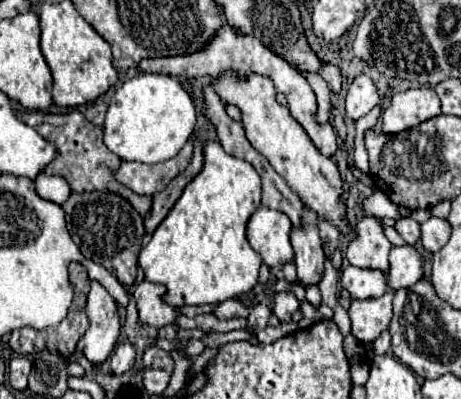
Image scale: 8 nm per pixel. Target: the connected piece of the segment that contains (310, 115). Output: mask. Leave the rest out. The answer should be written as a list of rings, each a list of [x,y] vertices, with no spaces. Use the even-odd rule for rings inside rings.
[[[222,25],[202,51],[196,51],[196,53],[190,53],[190,55],[144,59],[144,61],[140,61],[138,69],[142,73],[162,73],[162,75],[170,75],[170,77],[176,75],[176,77],[184,77],[184,79],[202,77],[202,75],[216,77],[218,73],[228,71],[228,69],[234,69],[234,71],[238,71],[242,75],[248,75],[248,73],[266,75],[266,77],[270,77],[274,81],[276,91],[280,91],[280,93],[286,95],[292,117],[304,127],[304,131],[308,133],[308,137],[312,139],[312,143],[316,145],[316,149],[324,157],[334,157],[334,153],[338,149],[338,141],[336,141],[336,133],[334,133],[332,125],[330,123],[328,125],[318,125],[316,119],[314,119],[314,115],[316,115],[316,97],[314,97],[308,81],[296,69],[292,69],[282,57],[278,57],[266,45],[262,45],[256,37],[252,37],[252,35],[240,35],[230,25]]]

